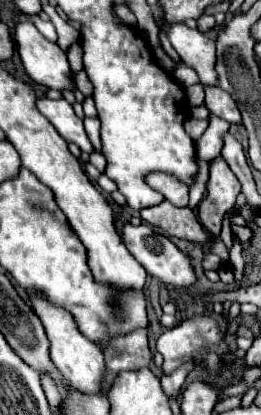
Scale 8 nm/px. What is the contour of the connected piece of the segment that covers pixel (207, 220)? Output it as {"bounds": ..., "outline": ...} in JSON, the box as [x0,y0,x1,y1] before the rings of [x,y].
{"bounds":[198,155,240,261],"outline":[[[218,155],[210,161],[210,179],[206,187],[206,197],[198,205],[198,219],[214,237],[210,247],[212,253],[222,257],[224,261],[228,261],[228,249],[218,235],[222,229],[222,219],[234,207],[238,193],[240,181],[234,177],[226,161]]]}

